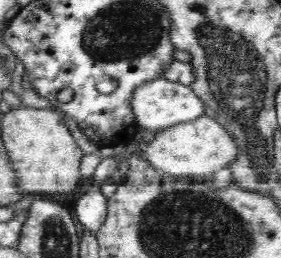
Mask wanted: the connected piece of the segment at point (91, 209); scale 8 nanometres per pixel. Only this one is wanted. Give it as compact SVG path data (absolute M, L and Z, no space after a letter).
M91 186L75 204L75 215L79 223L92 231L97 232L108 212L109 198L102 192L100 187Z

